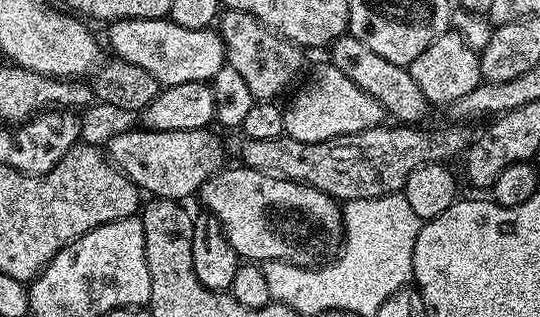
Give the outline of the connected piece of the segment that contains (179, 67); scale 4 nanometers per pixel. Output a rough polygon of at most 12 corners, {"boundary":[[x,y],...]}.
{"boundary":[[168,18],[108,23],[109,46],[165,86],[226,65],[216,29]]}

